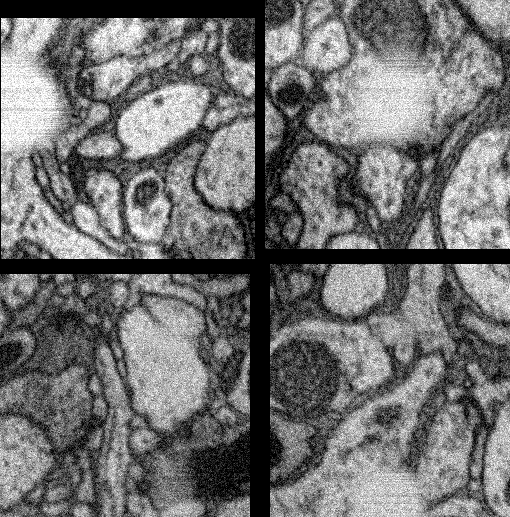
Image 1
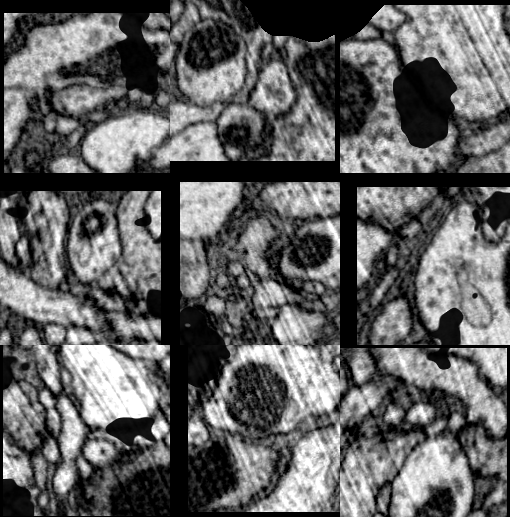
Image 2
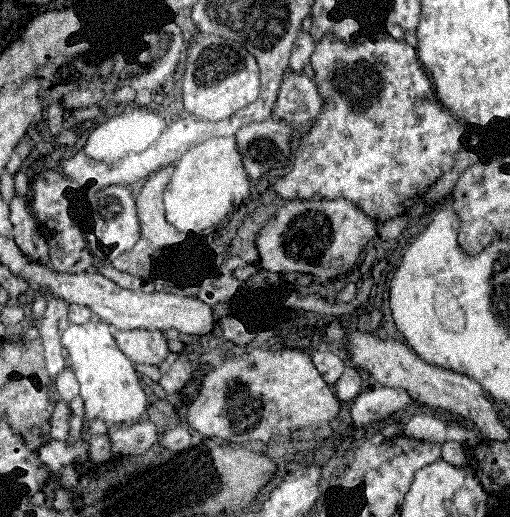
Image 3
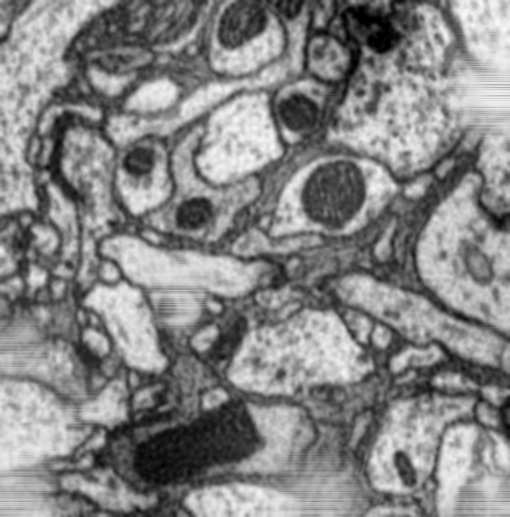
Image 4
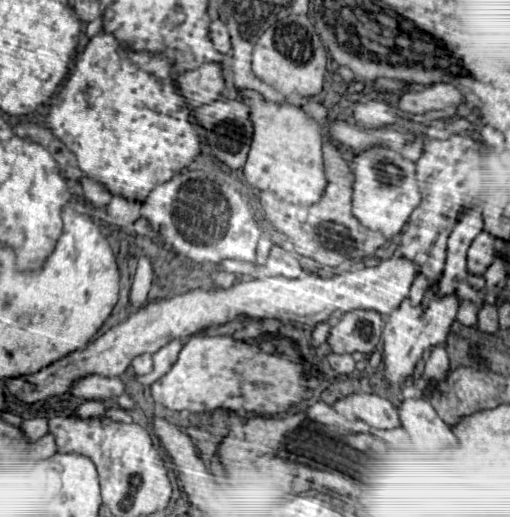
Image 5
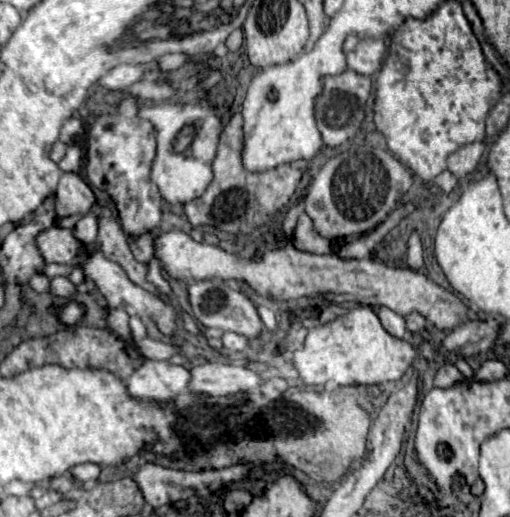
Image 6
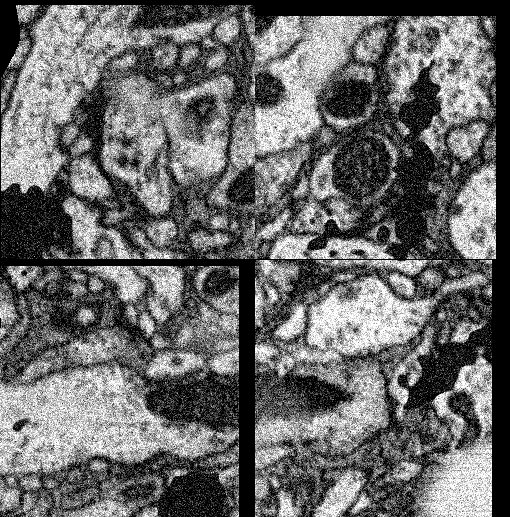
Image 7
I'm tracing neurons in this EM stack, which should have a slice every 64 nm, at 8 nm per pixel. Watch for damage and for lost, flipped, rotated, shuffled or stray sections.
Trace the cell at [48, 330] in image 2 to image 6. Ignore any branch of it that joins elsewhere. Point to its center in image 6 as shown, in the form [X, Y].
[143, 248]

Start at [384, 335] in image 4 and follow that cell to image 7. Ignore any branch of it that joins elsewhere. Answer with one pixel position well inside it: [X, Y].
[431, 279]

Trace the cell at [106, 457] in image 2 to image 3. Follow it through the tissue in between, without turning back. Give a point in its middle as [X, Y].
[100, 450]

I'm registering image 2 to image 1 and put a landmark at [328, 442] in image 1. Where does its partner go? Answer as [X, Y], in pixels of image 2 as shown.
[276, 467]

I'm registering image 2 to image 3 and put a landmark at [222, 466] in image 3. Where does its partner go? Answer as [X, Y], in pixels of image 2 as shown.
[243, 459]

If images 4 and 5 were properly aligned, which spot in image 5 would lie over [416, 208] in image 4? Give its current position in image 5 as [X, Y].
[119, 233]

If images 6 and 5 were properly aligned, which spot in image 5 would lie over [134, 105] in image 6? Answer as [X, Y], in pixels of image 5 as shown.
[435, 125]

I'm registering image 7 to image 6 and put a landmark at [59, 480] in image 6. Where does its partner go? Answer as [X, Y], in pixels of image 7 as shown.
[78, 471]

